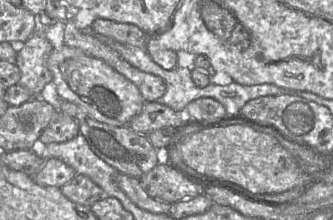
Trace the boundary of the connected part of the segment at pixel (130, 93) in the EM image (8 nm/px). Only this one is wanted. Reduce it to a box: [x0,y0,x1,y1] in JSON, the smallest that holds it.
[47,46,145,127]

